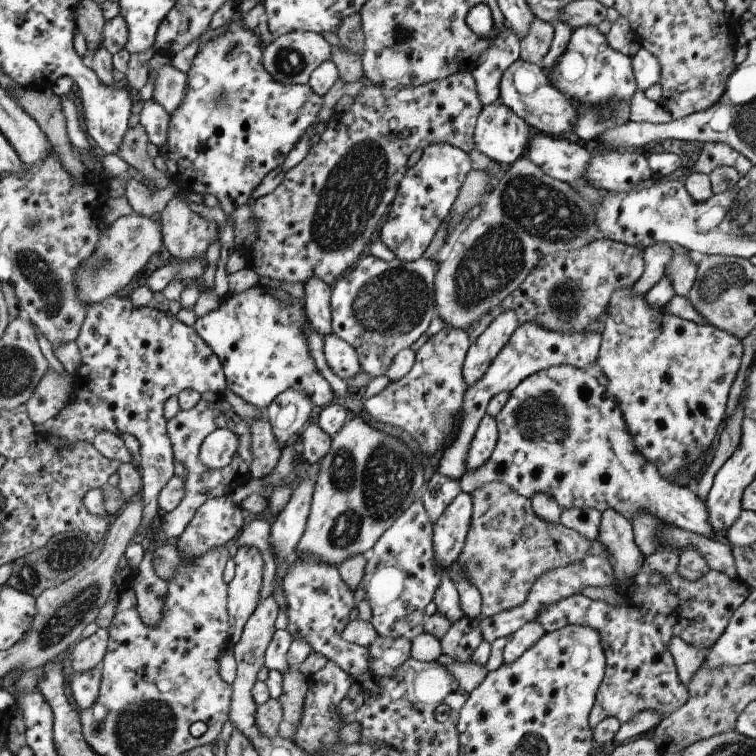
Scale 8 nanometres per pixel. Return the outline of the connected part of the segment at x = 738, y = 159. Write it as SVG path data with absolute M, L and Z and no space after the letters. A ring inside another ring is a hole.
M704 142L701 152L693 164L692 172L709 174L711 170L719 166L734 168L740 176L745 176L752 164L735 150L731 150L722 142Z

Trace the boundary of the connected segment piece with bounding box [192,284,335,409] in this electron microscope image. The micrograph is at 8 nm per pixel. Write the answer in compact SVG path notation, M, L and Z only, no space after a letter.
M258 284L237 294L227 291L222 299L214 310L197 317L192 327L219 359L227 390L245 400L247 404L261 409L265 409L275 396L287 389L295 392L303 390L309 396L311 404L320 409L335 400L329 383L318 373L316 365L309 356L307 342L303 336L303 326L310 329L311 326L303 312L301 298L289 296L289 304L281 304L279 300L275 300L265 292L265 287Z

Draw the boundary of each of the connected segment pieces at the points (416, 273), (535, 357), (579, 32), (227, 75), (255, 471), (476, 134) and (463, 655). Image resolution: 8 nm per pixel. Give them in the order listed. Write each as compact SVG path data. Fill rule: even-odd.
M366 252L333 284L329 297L331 333L353 347L361 372L372 380L383 375L397 352L408 349L437 316L433 298L437 265L433 258L423 257L409 263L395 258L383 262Z
M525 322L521 326L516 326L505 346L499 350L499 354L493 358L493 362L485 370L485 374L473 386L466 389L463 402L461 402L461 422L457 436L443 450L439 460L434 462L435 470L453 480L459 480L465 474L465 456L467 456L471 438L473 438L481 418L486 415L485 409L493 396L505 391L511 392L521 380L538 370L549 368L549 366L565 364L573 366L573 368L584 368L596 360L599 345L598 327L586 329L583 332L551 332L551 330L537 326L535 322Z
M581 26L573 29L569 37L565 52L555 60L551 74L546 74L547 81L555 90L558 90L570 102L577 102L581 106L609 106L617 102L629 102L636 90L635 80L633 78L632 68L630 66L630 57L613 50L605 36L597 31L596 26Z
M242 19L231 21L223 33L205 42L203 47L195 53L189 69L185 72L185 76L187 76L185 96L183 96L182 104L179 104L169 114L169 126L167 126L165 144L163 149L160 149L166 166L165 173L171 181L178 185L179 190L185 194L189 192L196 192L203 196L212 194L225 215L231 215L236 208L245 205L250 198L252 190L257 188L262 178L269 171L282 164L289 150L295 146L297 140L301 140L305 130L315 122L315 116L317 116L317 112L319 112L323 102L322 98L311 90L308 83L304 85L285 85L273 80L270 74L265 72L265 68L261 66L261 49L259 34L255 30L245 28Z
M264 418L257 420L246 420L249 424L249 434L251 434L251 466L249 474L253 479L265 479L275 468L279 456L281 456L282 447L275 442L273 432L269 423Z
M497 99L489 106L482 106L477 115L472 136L474 148L502 167L508 167L514 160L525 155L529 129L530 127L522 118L513 114L510 108L505 108Z
M461 617L451 623L445 634L439 639L441 652L449 658L455 658L455 662L467 662L472 652L481 644L480 618Z

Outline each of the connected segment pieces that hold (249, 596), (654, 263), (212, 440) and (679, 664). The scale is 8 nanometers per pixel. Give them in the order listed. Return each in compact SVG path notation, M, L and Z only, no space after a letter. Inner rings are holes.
M238 546L232 559L234 575L229 584L226 584L226 610L229 623L228 642L234 645L239 640L247 618L260 601L263 562L257 548L253 546Z
M657 243L649 246L649 248L644 248L643 274L630 288L631 294L643 296L650 288L653 288L663 278L663 270L669 264L673 252L674 247L665 243Z
M215 429L200 449L199 460L207 470L221 468L231 462L239 442L237 436L227 429Z
M673 636L666 646L669 654L673 657L677 676L681 684L686 687L691 676L695 674L697 668L705 660L709 648L703 648L703 650L695 648L695 646L683 642L681 638L676 636Z

